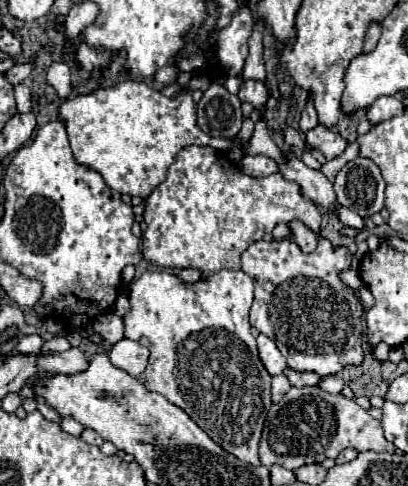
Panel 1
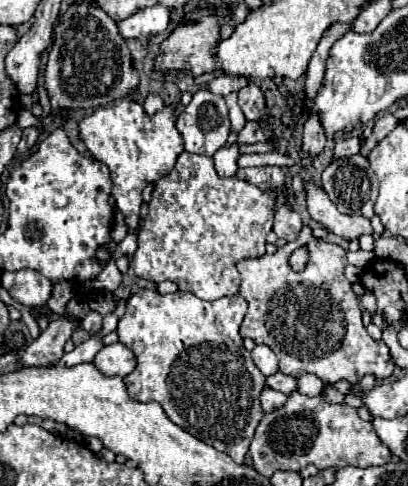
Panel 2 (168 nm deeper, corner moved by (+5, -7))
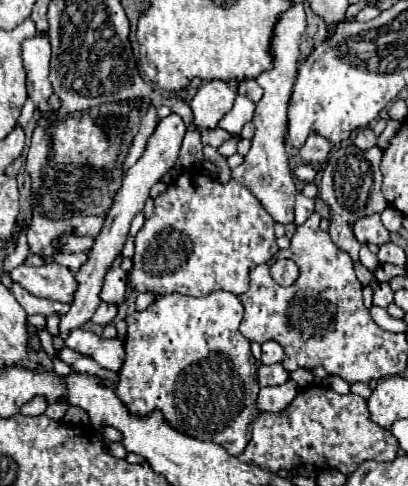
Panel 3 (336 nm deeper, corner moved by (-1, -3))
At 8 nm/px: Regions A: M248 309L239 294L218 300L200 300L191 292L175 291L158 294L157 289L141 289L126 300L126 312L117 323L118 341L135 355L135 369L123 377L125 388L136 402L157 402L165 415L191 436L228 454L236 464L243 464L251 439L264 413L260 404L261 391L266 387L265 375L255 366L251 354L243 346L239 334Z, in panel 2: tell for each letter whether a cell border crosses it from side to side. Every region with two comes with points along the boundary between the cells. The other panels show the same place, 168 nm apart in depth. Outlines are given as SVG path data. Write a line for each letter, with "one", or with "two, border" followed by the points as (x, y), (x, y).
A: one

